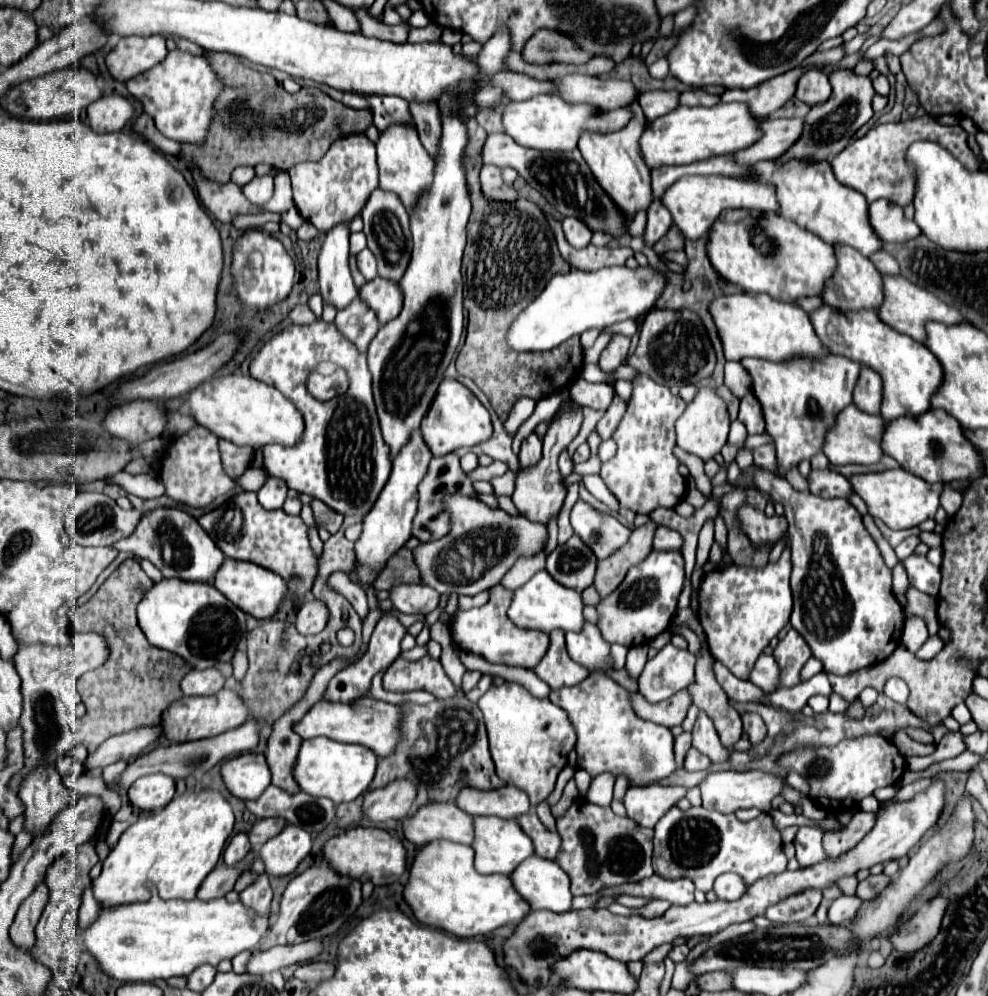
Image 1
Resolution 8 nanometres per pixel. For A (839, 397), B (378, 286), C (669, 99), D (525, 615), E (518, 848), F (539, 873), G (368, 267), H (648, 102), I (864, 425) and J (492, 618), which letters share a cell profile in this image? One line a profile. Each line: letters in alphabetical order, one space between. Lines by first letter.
A
B
C H
D
E
F
G
I
J

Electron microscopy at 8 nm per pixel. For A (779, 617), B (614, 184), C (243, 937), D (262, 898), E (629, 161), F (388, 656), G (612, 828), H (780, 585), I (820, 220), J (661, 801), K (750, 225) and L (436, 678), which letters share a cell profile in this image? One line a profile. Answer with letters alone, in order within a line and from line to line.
A H
B E
C
D
F
G
I
J
K
L

